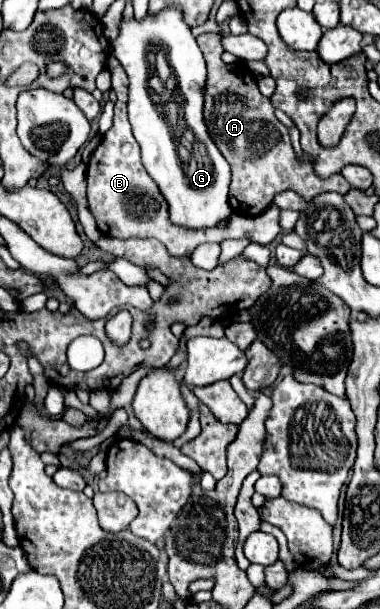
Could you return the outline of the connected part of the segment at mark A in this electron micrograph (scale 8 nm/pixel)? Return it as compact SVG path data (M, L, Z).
M203 33L199 35L199 47L205 55L205 61L207 61L207 87L205 87L205 121L209 125L209 131L213 133L213 139L217 141L217 147L221 149L223 157L229 161L231 165L231 173L233 173L233 179L231 179L231 187L229 187L229 205L233 209L233 213L239 213L239 215L245 215L245 217L257 217L261 215L273 201L273 197L285 189L291 189L295 193L299 193L305 201L311 201L315 195L319 193L325 193L325 191L337 191L341 195L345 195L351 185L345 181L345 177L341 173L337 175L331 175L329 179L321 179L315 169L313 169L313 159L303 153L301 157L295 155L293 151L293 145L289 141L289 129L275 117L275 109L271 105L271 99L269 97L263 97L259 87L257 87L257 81L255 81L255 75L251 73L251 69L243 63L237 63L235 67L229 67L221 61L221 37L217 33Z

